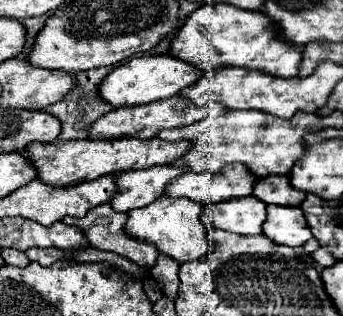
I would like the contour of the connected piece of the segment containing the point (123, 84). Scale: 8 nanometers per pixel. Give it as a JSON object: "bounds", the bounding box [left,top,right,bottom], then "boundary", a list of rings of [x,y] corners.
{"bounds":[98,54,204,108],"boundary":[[[162,54],[162,56],[140,56],[140,58],[132,58],[130,62],[114,68],[100,82],[98,96],[104,102],[114,104],[114,108],[140,106],[140,104],[146,104],[146,102],[154,102],[154,100],[162,100],[162,98],[170,98],[170,96],[178,94],[182,88],[190,86],[202,74],[204,72],[200,68],[194,68],[192,64],[186,64],[186,62],[182,62],[178,58],[172,58],[168,54]]]}

